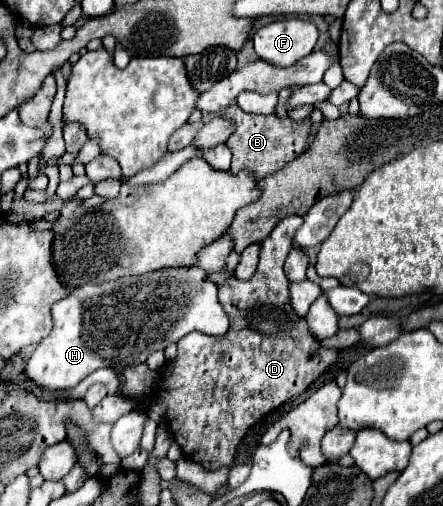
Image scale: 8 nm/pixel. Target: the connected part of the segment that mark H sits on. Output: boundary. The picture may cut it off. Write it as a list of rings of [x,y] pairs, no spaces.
[[[176,267],[74,289],[52,307],[52,331],[26,359],[24,375],[50,391],[70,389],[100,367],[124,369],[144,363],[148,355],[192,331],[226,335],[228,315],[218,301],[216,285],[204,281],[204,275],[206,271],[196,267]]]

